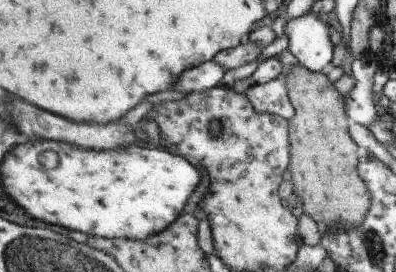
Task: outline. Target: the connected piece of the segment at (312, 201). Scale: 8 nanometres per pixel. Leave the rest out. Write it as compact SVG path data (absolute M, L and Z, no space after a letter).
M302 65L291 66L291 69L284 76L284 83L286 85L288 96L292 106L295 110L295 115L289 120L289 170L291 174L291 181L293 184L293 193L302 199L302 206L304 213L310 215L317 224L319 224L321 231L324 233L326 231L345 231L350 227L355 227L363 222L364 215L368 212L371 205L371 196L369 188L366 183L360 178L357 171L357 166L359 163L359 157L361 155L360 148L354 143L354 140L350 137L348 133L349 118L347 115L347 104L345 103L344 96L334 87L334 83L326 76L326 72L312 72Z

